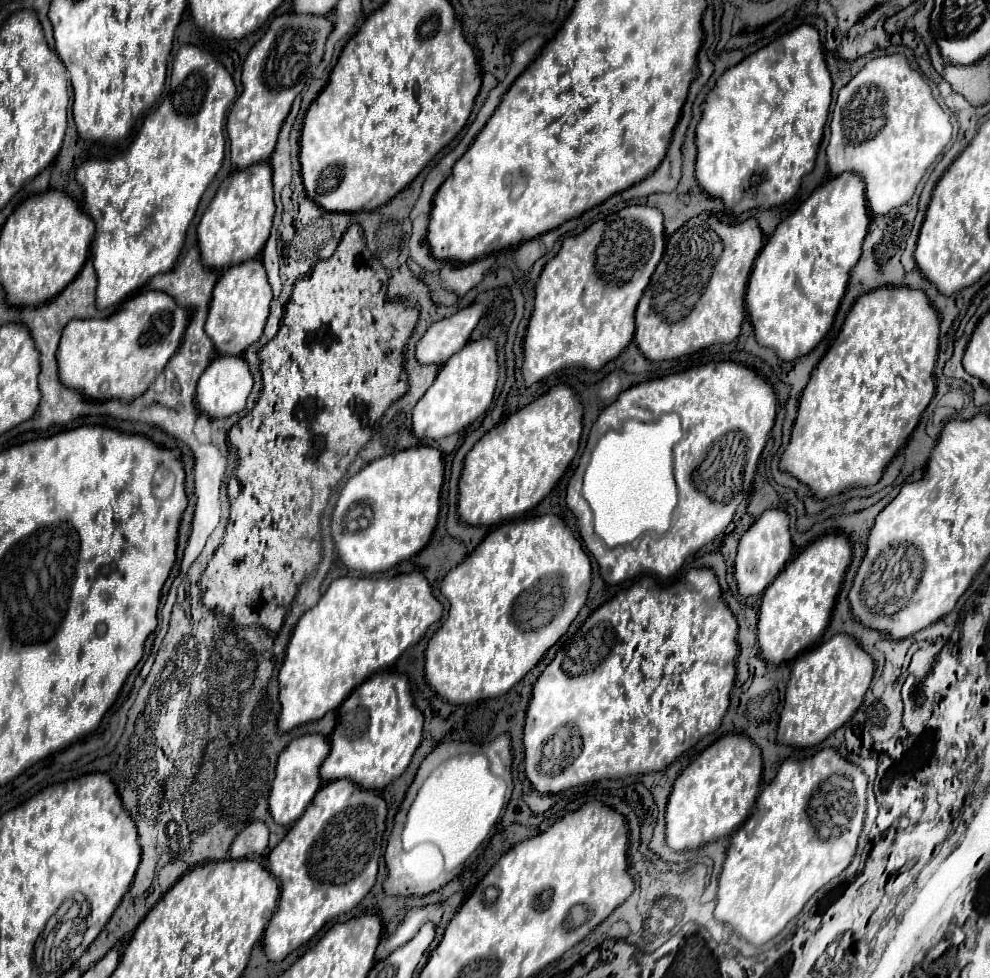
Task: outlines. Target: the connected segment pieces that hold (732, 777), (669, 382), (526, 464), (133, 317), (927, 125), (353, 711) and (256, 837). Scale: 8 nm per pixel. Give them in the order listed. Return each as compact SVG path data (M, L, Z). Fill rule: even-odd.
M728 734L716 740L692 764L688 764L674 782L666 808L666 844L672 850L690 850L732 834L736 828L742 826L742 822L752 812L752 806L760 790L760 776L762 776L760 748L748 736Z
M710 362L686 372L642 382L622 392L616 402L610 404L594 422L566 494L566 504L578 518L580 536L588 552L596 558L602 578L608 584L620 584L639 574L646 574L644 568L667 578L680 570L688 556L696 554L702 546L724 534L738 504L750 494L756 464L774 426L774 418L776 394L772 386L762 376L736 362ZM664 414L678 414L682 430L682 438L674 448L674 480L680 496L674 512L674 524L666 534L646 532L632 544L606 548L606 544L592 530L592 510L582 496L582 476L590 454L600 436L610 430L620 430L626 420L656 422ZM704 470L710 470L710 476L704 476ZM640 563L642 565L638 568Z
M558 384L486 432L464 460L458 484L458 514L462 522L494 526L520 518L536 508L568 470L578 452L582 414L584 408L578 394L570 386Z
M146 290L124 302L124 306L108 318L102 320L70 320L62 332L62 340L58 346L58 368L60 380L76 390L82 390L86 396L94 400L132 400L142 396L148 386L156 380L156 376L168 366L174 352L180 348L182 336L186 332L190 314L184 306L180 306L172 296L156 290Z
M904 54L870 60L838 92L830 128L832 136L826 148L830 174L860 174L866 182L866 200L874 216L888 214L914 196L920 178L952 136L948 116Z
M378 672L360 684L338 708L338 724L330 736L330 754L320 768L322 780L348 778L366 790L384 790L392 780L396 780L408 768L414 750L422 740L422 712L414 706L410 692L410 680L406 674L398 672Z
M254 820L232 842L230 858L260 856L264 854L266 846L268 846L268 826L264 824L264 820Z

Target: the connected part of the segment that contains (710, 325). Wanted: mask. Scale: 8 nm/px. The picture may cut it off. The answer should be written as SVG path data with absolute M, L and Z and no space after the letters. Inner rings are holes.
M704 212L676 230L676 234L666 240L664 256L636 308L634 338L644 358L650 362L674 360L714 344L730 344L732 340L736 340L744 320L744 294L748 276L762 246L764 234L758 228L756 218L748 218L742 224L724 224L714 214Z

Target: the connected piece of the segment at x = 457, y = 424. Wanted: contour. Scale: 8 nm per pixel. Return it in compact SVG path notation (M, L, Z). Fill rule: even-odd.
M480 338L468 342L464 350L456 352L438 372L438 378L428 388L424 398L414 406L412 430L418 438L446 438L476 418L486 414L492 404L494 390L498 384L498 348L492 338Z

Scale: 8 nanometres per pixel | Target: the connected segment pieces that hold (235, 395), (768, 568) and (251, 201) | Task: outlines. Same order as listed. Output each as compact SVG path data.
M216 356L198 380L196 406L210 418L226 418L240 412L252 390L252 372L242 356Z
M770 508L762 512L762 516L748 528L748 532L740 538L734 576L738 582L738 590L742 596L762 594L770 582L780 574L792 554L792 540L788 530L788 514L780 508Z
M256 162L244 170L230 172L198 224L198 248L204 266L218 270L256 258L268 240L272 218L272 168L268 162Z

